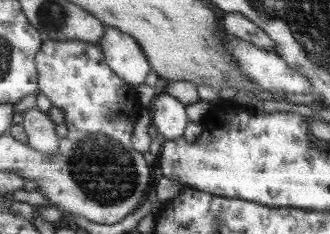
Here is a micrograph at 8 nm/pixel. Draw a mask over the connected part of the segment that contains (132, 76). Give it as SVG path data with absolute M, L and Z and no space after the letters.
M109 27L109 33L104 33L99 46L104 51L108 65L132 88L146 81L152 65L134 37Z

